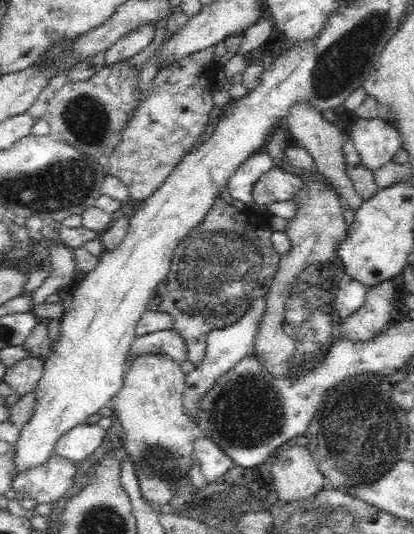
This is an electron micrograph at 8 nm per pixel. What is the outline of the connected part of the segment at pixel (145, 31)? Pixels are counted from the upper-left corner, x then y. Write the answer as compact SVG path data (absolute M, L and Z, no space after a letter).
M150 21L140 25L139 28L123 35L121 40L112 44L104 54L107 65L115 64L120 61L131 59L135 54L143 52L153 40L155 24L157 21Z

